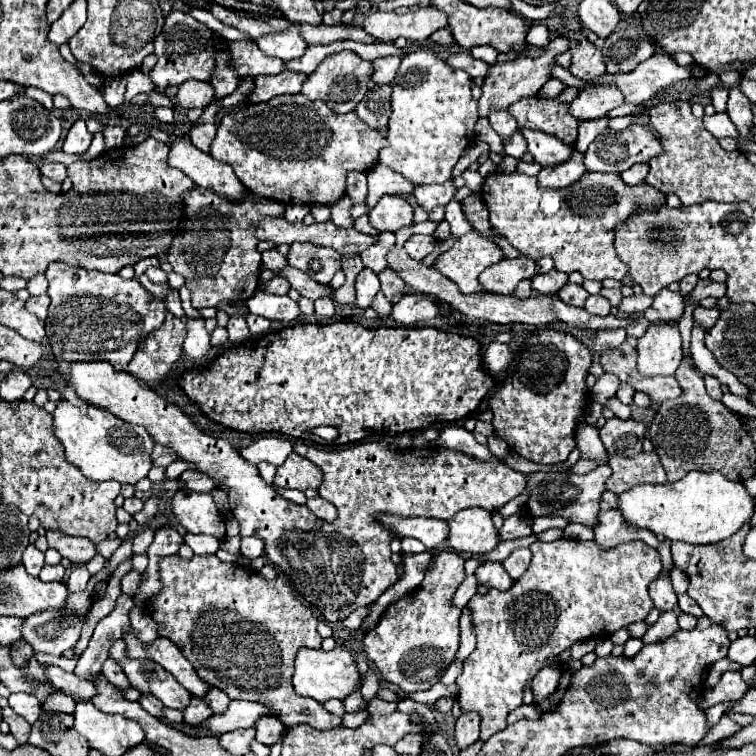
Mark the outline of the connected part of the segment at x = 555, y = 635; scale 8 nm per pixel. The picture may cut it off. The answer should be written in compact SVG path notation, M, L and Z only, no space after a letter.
M559 538L549 544L537 540L531 544L531 552L533 560L527 572L513 584L511 590L499 592L491 588L487 594L475 594L469 602L469 608L473 610L477 648L465 660L463 672L457 678L457 700L461 702L461 710L479 712L483 716L481 740L491 738L491 734L507 726L509 712L523 704L523 686L529 678L533 678L543 666L559 666L559 662L551 660L553 656L571 648L577 640L595 638L603 632L617 632L623 626L645 620L653 608L647 586L659 576L661 558L659 552L645 542L637 540L603 550L593 540L581 542Z

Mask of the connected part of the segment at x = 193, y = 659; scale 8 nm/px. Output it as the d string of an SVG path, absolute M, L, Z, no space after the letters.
M215 554L193 556L191 560L181 556L167 556L159 562L161 590L147 600L145 612L155 620L157 634L175 642L181 654L191 662L197 676L207 680L209 686L223 690L231 700L251 700L275 710L279 720L291 728L295 724L309 724L317 730L331 730L341 726L341 716L329 714L321 702L295 694L291 686L293 662L299 646L321 648L321 636L317 632L317 618L313 612L297 600L285 576L265 580L251 568L241 568L239 562L221 562Z

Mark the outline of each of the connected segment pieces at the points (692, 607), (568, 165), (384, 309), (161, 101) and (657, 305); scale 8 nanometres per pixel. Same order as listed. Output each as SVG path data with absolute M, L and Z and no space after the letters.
M687 592L685 594L679 594L679 608L681 608L681 612L687 612L687 614L691 614L695 618L701 618L703 616L703 610L693 602L693 598Z
M573 154L567 162L559 164L559 166L549 166L543 168L537 176L539 186L541 188L565 188L569 184L573 184L575 180L579 180L583 176L585 164L583 164L583 154Z
M377 292L377 296L373 298L373 302L371 302L371 308L375 310L375 312L379 312L381 316L389 316L391 314L391 302L385 298L385 294L383 292Z
M155 90L147 93L147 96L149 96L149 100L154 107L158 106L164 106L169 108L174 107L174 102L171 101L169 97Z
M665 288L655 296L653 306L643 314L651 322L657 322L657 320L675 320L677 322L683 316L683 298L681 298L681 294Z

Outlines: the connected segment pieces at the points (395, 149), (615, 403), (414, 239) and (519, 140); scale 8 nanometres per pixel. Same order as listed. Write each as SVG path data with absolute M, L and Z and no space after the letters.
M417 48L409 52L397 70L397 76L393 78L393 94L391 94L391 106L393 114L389 118L389 146L381 150L379 162L393 168L395 172L403 174L415 184L443 184L451 180L451 170L457 164L461 152L471 144L475 136L475 122L479 118L477 114L477 100L471 96L471 76L463 70L455 70L447 66L447 60L437 56L433 50Z
M615 396L607 400L607 406L609 406L609 408L615 412L615 416L619 416L619 418L629 418L629 416L631 416L631 408L625 406L625 404L621 404Z
M411 236L405 242L405 250L413 260L423 260L427 254L431 254L435 242L437 240L433 236Z
M515 132L511 138L507 138L507 142L503 144L505 148L505 154L507 156L513 156L513 158L521 158L527 150L527 142L523 140L523 136L519 132Z

